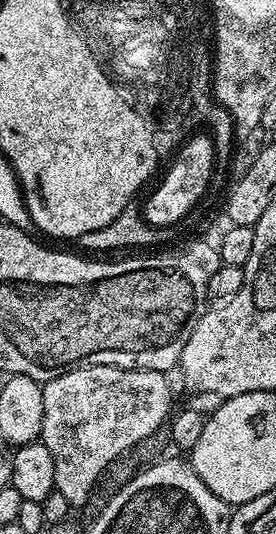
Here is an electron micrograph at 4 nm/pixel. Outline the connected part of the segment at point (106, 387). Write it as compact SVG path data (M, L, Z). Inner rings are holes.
M79 366L77 370L66 370L62 376L52 378L49 382L43 383L42 392L42 428L40 429L39 441L46 444L50 451L50 457L54 459L54 476L56 477L55 493L66 496L69 507L84 506L92 498L92 485L96 482L96 477L115 460L119 454L124 454L127 450L135 448L139 442L144 442L156 429L163 427L169 421L173 413L172 406L172 386L168 383L169 375L163 370L131 370L130 368L118 368L117 366Z

